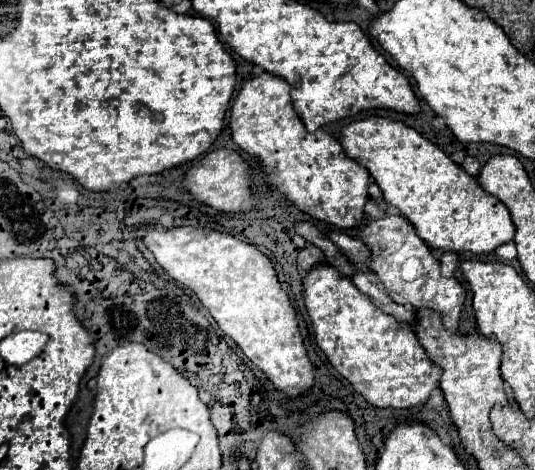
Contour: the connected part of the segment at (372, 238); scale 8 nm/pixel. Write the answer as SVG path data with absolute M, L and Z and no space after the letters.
M386 216L370 220L360 228L360 240L372 250L370 266L384 284L388 296L398 304L410 304L416 310L430 308L442 316L442 324L448 332L458 332L458 320L462 302L466 298L464 288L456 278L442 278L440 262L432 256L430 248L416 234L414 226L404 216Z

